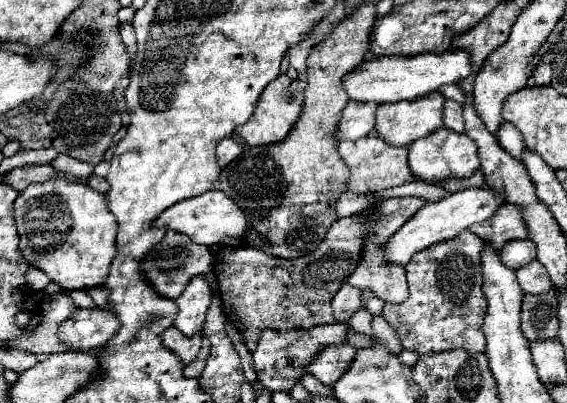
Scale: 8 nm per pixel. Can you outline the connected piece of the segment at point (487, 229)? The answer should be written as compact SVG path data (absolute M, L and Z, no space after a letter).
M504 203L490 219L472 225L470 231L476 233L482 241L490 241L496 249L502 249L512 239L528 237L528 227L522 219L522 211L512 203Z

